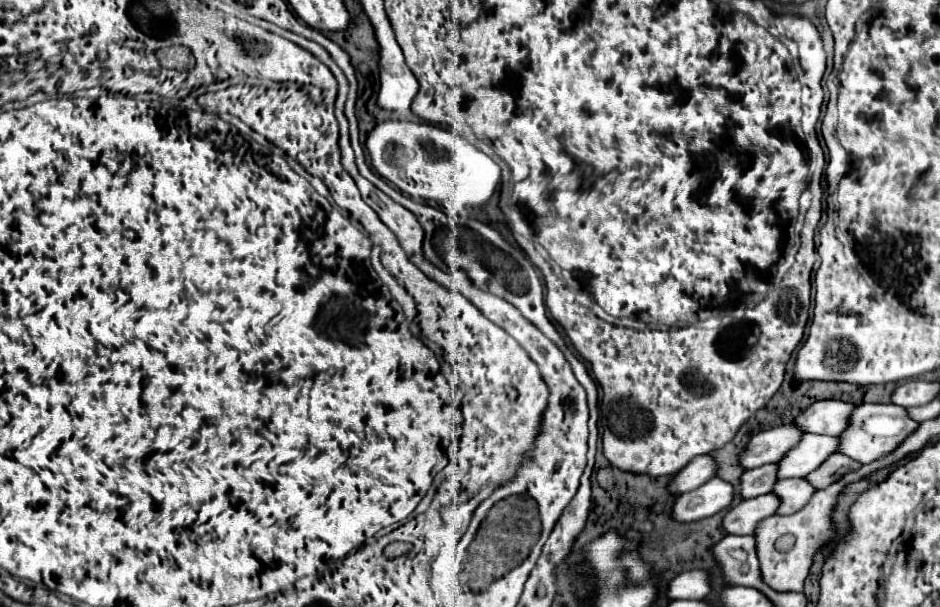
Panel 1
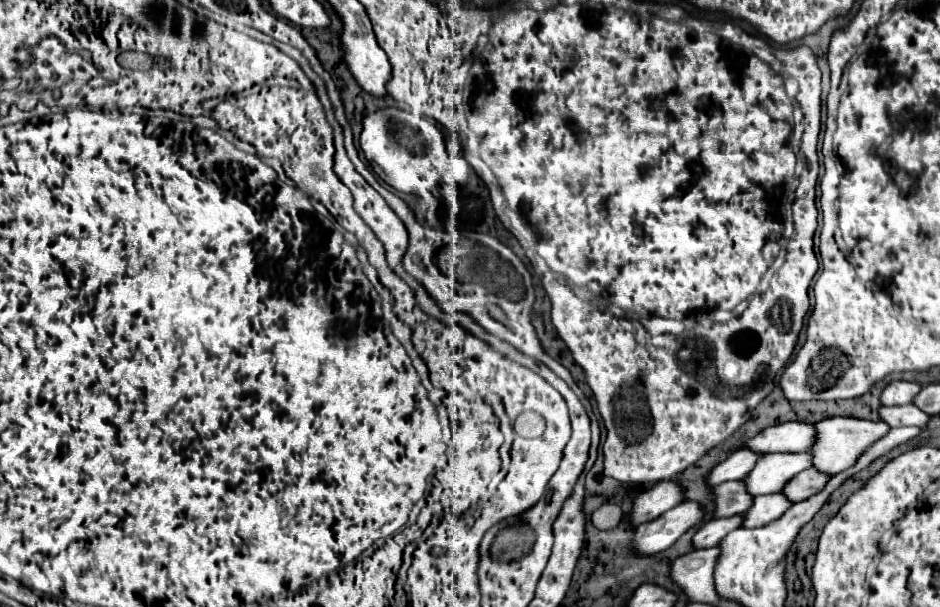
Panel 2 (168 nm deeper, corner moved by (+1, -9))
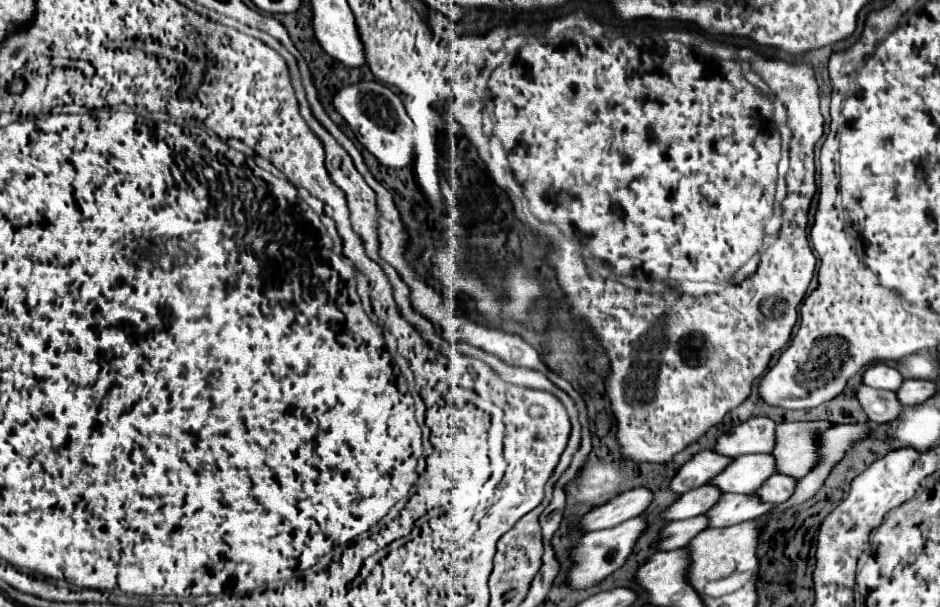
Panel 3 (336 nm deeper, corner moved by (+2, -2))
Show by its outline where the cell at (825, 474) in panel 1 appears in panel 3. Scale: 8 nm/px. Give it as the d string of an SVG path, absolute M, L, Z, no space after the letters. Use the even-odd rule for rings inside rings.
M775 473L773 477L769 477L763 483L763 487L759 487L757 495L761 497L761 501L769 501L773 505L779 505L779 503L787 501L795 493L795 485L797 485L795 477L787 477L783 473Z

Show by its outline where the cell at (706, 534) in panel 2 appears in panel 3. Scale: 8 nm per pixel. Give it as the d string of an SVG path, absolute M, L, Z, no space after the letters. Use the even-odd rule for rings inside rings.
M705 515L683 519L683 521L671 521L663 531L661 531L661 541L659 541L659 551L671 551L679 547L687 547L695 535L705 531L709 527L709 521Z

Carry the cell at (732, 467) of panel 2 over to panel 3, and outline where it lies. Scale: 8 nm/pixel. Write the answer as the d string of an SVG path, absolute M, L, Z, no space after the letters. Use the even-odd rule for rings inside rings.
M701 451L677 471L669 487L675 493L683 495L695 487L709 483L711 477L717 477L723 469L727 469L729 463L731 463L731 457L723 457L715 451Z

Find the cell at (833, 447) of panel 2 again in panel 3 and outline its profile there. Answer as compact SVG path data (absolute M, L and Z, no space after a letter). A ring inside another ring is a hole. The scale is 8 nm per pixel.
M795 421L777 425L777 445L773 455L777 459L777 471L795 479L807 475L819 459L817 433L831 427L829 421Z

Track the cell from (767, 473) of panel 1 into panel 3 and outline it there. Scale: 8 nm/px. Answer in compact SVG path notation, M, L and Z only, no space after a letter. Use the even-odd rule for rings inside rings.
M707 483L703 487L691 489L687 493L683 493L671 507L667 507L661 515L669 521L675 519L689 519L689 517L697 517L707 513L707 509L711 509L711 505L715 505L719 501L719 497L723 495L721 489L715 489L715 485Z

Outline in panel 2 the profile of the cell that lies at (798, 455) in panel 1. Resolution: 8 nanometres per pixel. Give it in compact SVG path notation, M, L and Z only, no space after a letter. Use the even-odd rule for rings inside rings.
M764 454L756 460L756 466L744 478L746 490L750 496L758 494L774 494L782 492L784 484L800 474L802 470L810 468L808 454Z

